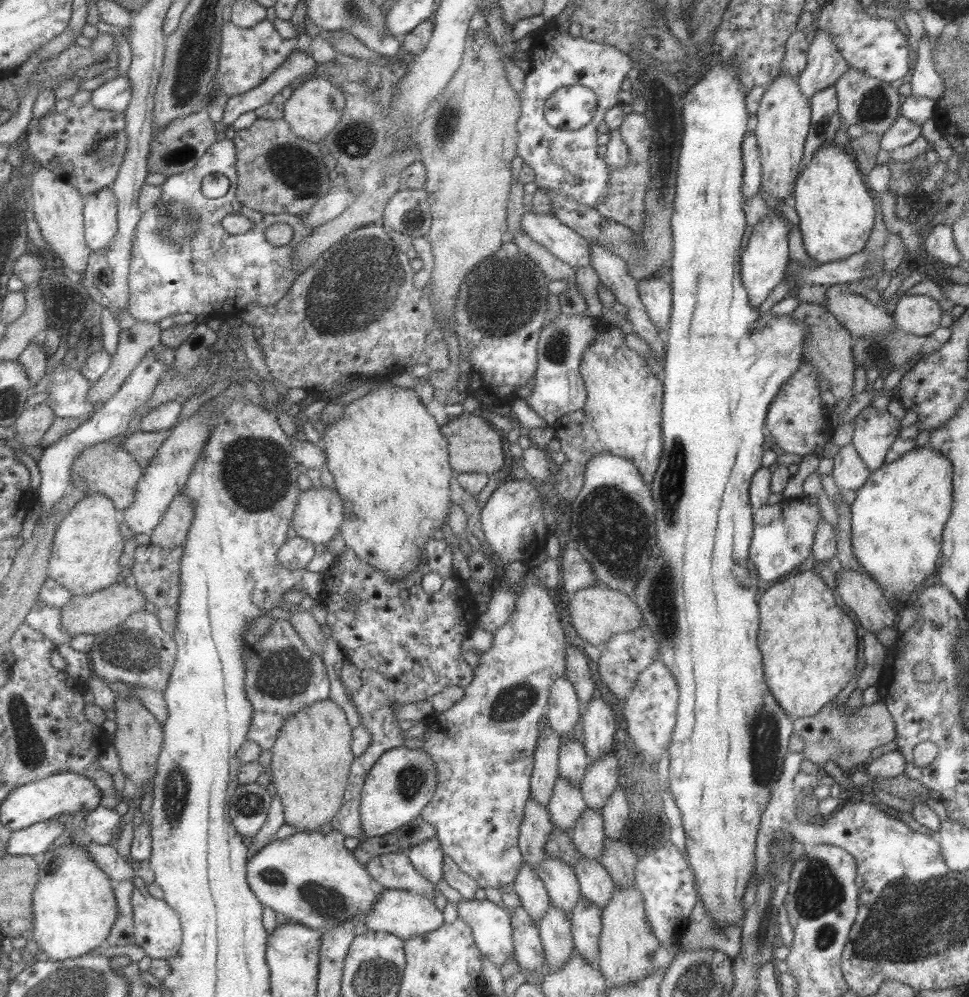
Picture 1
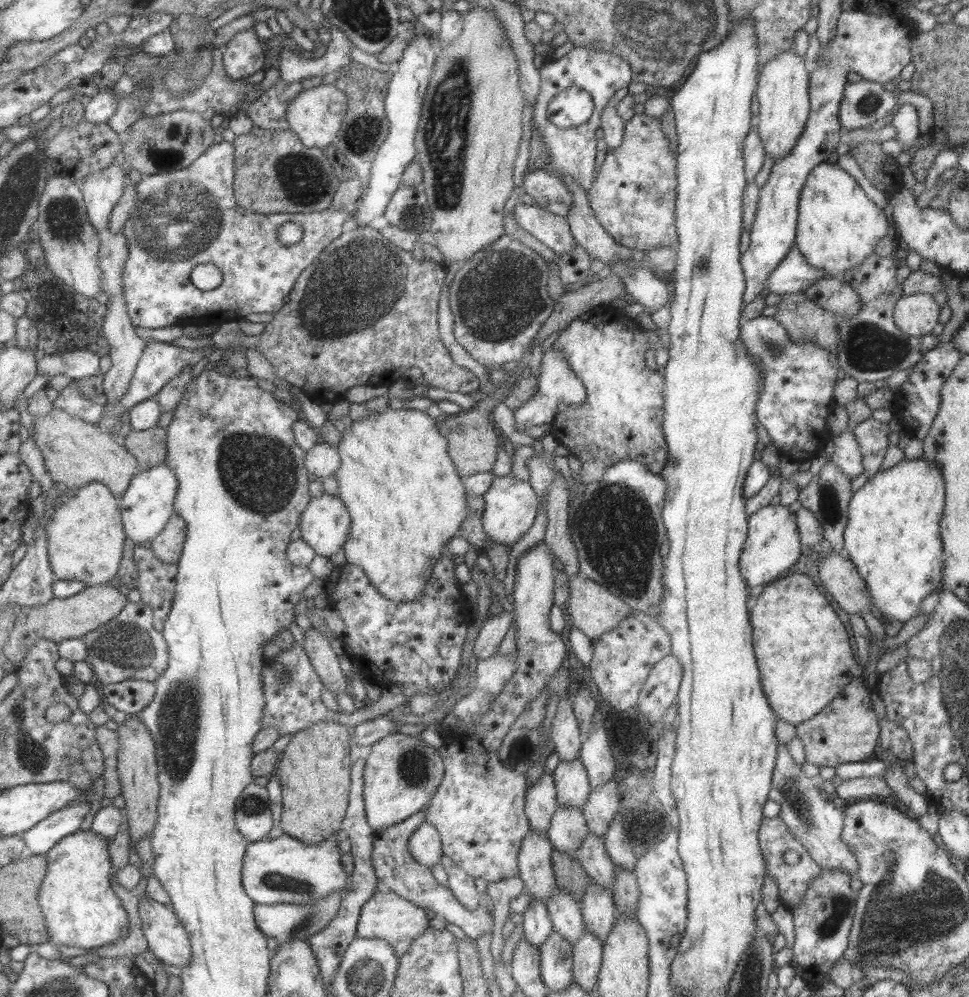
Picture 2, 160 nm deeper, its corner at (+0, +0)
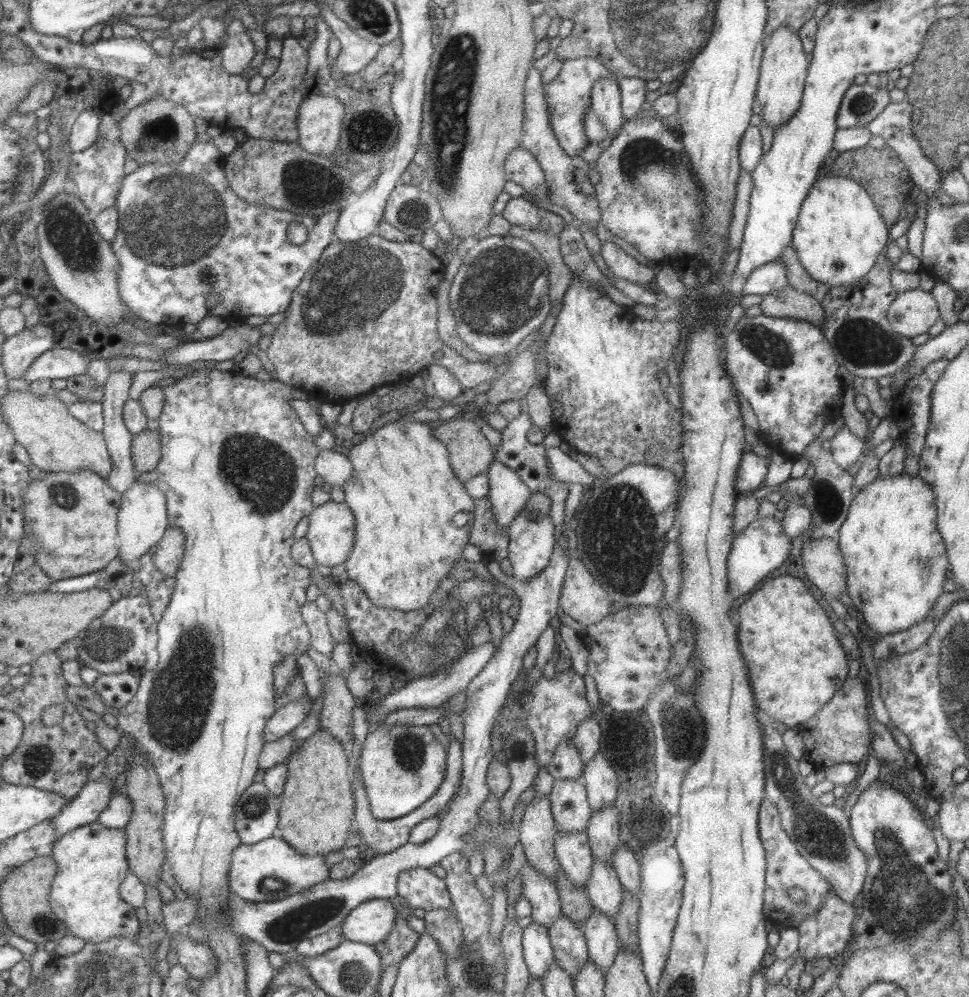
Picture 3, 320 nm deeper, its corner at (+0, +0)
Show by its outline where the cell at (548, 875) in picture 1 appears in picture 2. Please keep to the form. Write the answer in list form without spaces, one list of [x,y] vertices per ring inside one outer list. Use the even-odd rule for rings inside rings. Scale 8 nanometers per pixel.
[[[556,886],[545,905],[552,930],[573,946],[584,931],[580,904],[573,901],[573,897],[564,888]]]

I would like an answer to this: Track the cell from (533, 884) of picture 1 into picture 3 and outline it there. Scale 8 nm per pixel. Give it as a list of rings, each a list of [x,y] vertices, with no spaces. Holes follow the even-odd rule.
[[[534,922],[522,928],[522,957],[528,973],[533,978],[542,978],[554,962],[553,949],[548,937],[548,929]]]

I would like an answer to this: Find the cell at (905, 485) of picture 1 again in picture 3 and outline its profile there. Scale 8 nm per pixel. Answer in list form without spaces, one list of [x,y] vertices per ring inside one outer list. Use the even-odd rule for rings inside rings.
[[[915,474],[877,477],[856,491],[838,530],[838,547],[845,565],[847,596],[865,626],[875,633],[900,632],[925,619],[949,577],[946,550],[936,525],[935,495]]]

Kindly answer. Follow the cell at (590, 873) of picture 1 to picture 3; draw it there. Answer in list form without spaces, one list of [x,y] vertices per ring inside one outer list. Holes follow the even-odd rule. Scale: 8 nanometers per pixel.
[[[592,910],[581,928],[586,940],[588,960],[603,975],[611,966],[619,949],[618,936],[612,920],[613,918]]]

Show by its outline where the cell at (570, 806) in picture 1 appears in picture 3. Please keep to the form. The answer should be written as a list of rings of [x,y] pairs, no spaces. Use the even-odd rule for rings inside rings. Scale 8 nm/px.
[[[586,833],[555,834],[553,850],[560,870],[565,873],[573,886],[585,887],[592,869],[593,855],[588,844]]]

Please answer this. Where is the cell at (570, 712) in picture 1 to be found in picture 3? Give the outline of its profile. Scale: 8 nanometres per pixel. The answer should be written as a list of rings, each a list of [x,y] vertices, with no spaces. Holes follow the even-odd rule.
[[[571,740],[562,742],[553,753],[553,759],[549,761],[548,772],[555,780],[571,779],[577,781],[581,779],[584,764],[579,757],[579,753],[574,749]]]

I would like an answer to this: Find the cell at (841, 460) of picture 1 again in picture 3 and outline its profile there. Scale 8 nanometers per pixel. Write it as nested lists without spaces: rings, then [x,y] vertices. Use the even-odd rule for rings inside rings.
[[[845,425],[828,441],[832,459],[843,470],[846,470],[864,452],[864,442],[851,433]]]

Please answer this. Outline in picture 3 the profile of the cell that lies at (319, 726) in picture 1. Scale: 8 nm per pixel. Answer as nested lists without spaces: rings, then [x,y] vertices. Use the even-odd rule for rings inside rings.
[[[318,731],[314,736],[309,737],[305,742],[300,742],[294,751],[290,754],[289,758],[285,761],[287,768],[287,777],[285,780],[284,790],[277,797],[279,799],[278,806],[280,807],[280,822],[277,823],[277,829],[281,831],[281,838],[285,840],[285,843],[290,844],[297,853],[305,856],[324,856],[330,852],[342,851],[344,849],[344,842],[347,841],[347,837],[353,827],[353,812],[354,812],[354,800],[352,797],[352,781],[348,776],[348,763],[346,751],[343,745],[331,734]]]

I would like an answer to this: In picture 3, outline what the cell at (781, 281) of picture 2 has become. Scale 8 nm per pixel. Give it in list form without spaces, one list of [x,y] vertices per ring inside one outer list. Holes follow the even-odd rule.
[[[780,260],[769,261],[757,266],[748,276],[749,278],[745,280],[745,286],[743,286],[743,295],[763,296],[773,290],[781,290],[789,286],[784,264]]]

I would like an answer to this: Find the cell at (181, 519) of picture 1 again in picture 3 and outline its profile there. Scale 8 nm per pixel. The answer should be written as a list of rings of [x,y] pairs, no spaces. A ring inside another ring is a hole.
[[[170,526],[158,542],[154,560],[161,573],[177,576],[186,555],[187,536],[179,526]]]

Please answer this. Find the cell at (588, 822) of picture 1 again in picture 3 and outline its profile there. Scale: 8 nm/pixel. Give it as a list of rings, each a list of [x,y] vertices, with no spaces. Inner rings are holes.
[[[594,858],[585,889],[593,910],[605,917],[617,915],[623,890],[611,863]]]

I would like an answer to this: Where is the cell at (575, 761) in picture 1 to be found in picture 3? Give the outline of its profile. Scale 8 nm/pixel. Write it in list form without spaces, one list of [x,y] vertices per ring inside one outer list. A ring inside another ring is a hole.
[[[581,779],[553,780],[549,791],[553,821],[561,833],[583,833],[591,817],[585,786]]]

